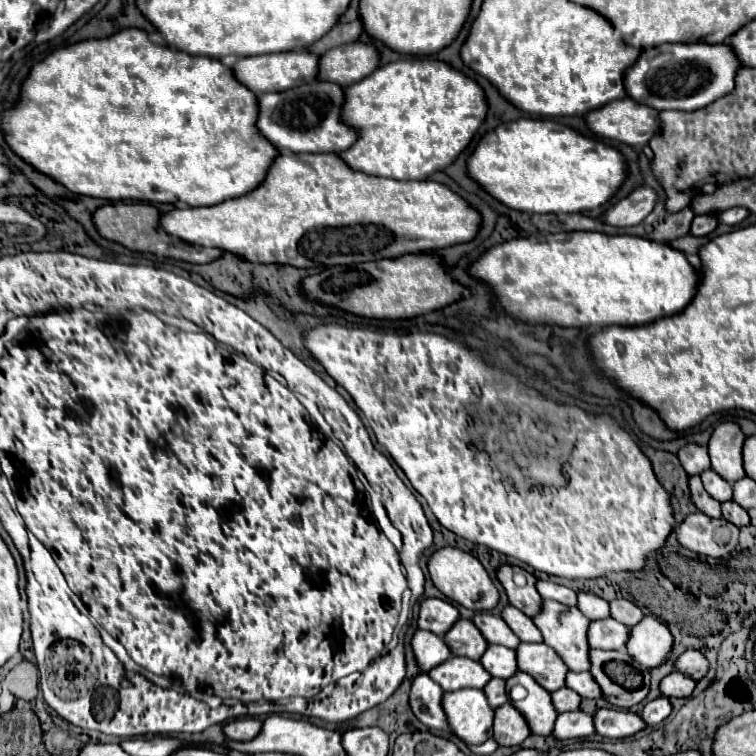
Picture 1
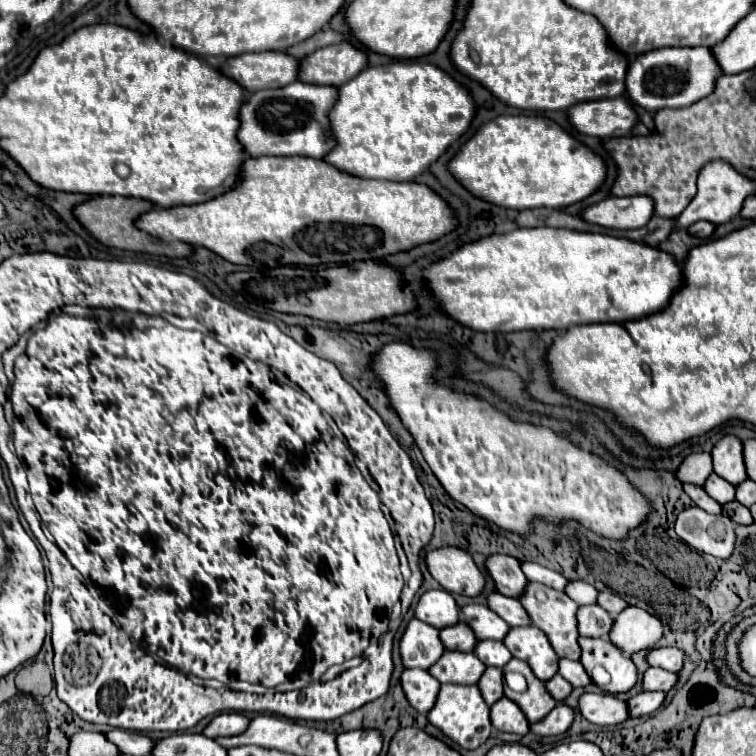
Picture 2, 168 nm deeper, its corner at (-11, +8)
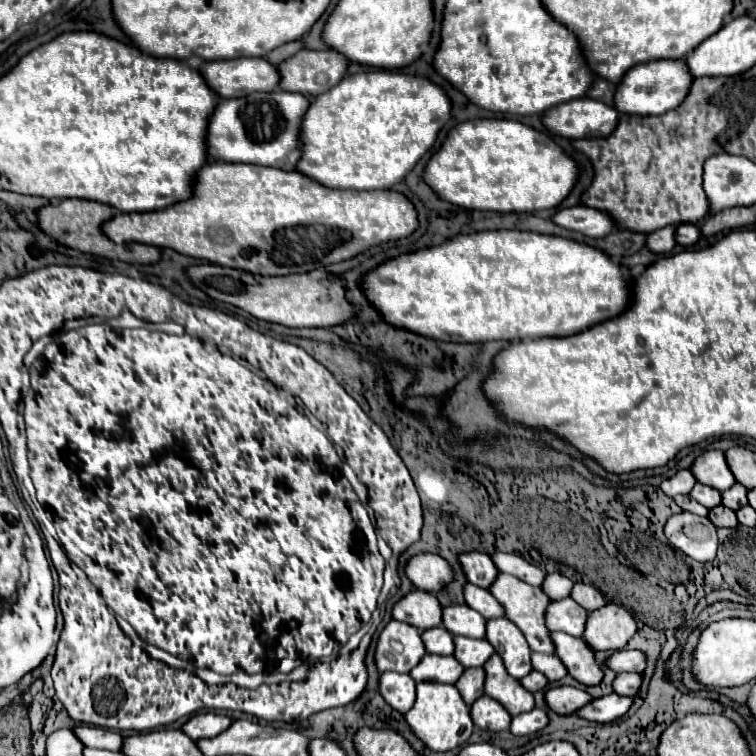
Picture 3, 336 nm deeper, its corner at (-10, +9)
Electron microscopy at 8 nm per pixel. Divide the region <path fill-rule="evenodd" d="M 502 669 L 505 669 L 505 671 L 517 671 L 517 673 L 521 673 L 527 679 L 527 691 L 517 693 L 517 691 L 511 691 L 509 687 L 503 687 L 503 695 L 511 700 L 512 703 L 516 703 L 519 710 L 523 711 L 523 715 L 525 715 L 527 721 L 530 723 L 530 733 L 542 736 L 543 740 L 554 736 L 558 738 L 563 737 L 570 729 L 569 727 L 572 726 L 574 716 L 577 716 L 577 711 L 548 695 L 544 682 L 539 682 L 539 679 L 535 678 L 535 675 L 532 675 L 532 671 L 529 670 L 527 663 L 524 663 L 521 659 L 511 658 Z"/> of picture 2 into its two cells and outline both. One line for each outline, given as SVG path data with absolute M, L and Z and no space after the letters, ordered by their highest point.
M511 658L502 669L517 671L527 679L527 691L517 693L517 691L511 691L509 687L503 687L503 695L512 703L516 703L529 723L536 723L537 720L543 719L543 716L547 715L547 712L557 705L558 701L548 695L544 682L539 682L539 679L532 675L527 663L524 663L521 659Z
M557 702L557 705L543 716L543 719L537 720L536 723L530 723L530 733L542 736L543 740L554 736L561 738L572 726L574 716L577 716L576 710L571 709L563 702Z

